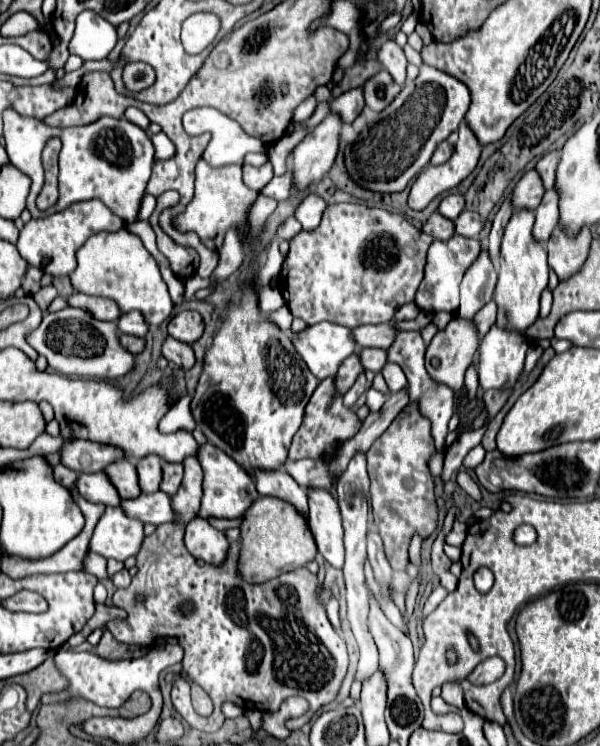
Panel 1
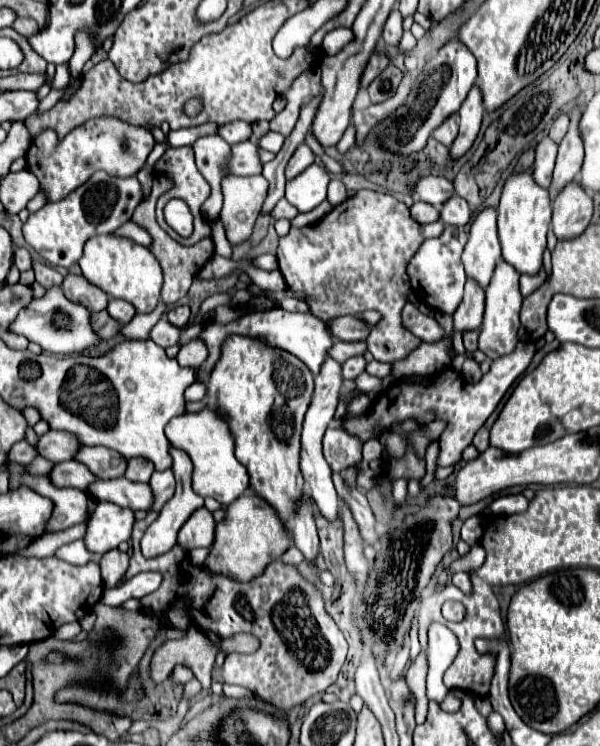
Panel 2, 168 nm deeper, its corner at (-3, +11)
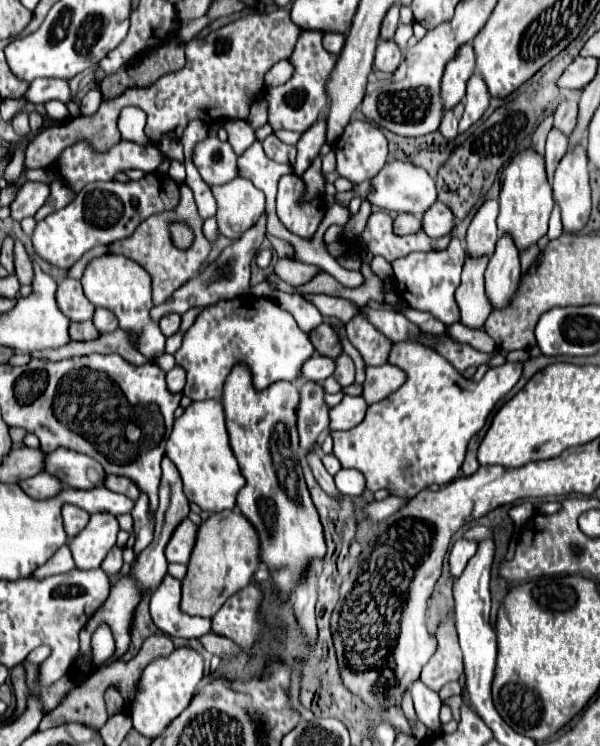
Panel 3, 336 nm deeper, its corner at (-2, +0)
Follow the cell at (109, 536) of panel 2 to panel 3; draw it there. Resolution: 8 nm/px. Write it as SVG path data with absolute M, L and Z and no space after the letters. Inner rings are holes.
M96 513L90 517L90 523L80 531L80 535L68 541L74 563L78 569L96 569L102 565L108 549L116 545L116 535L120 527L114 515Z

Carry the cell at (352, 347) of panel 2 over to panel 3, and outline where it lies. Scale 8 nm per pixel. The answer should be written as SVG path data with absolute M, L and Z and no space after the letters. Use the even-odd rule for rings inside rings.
M312 355L304 365L300 367L300 377L298 381L314 381L314 383L324 383L326 377L330 377L334 371L334 359L324 357L324 355Z

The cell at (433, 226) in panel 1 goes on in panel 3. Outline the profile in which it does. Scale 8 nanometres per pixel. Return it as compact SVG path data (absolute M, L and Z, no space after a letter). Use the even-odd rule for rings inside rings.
M400 213L394 219L394 233L396 235L410 235L410 233L418 233L418 231L420 231L420 219L416 219L414 215Z

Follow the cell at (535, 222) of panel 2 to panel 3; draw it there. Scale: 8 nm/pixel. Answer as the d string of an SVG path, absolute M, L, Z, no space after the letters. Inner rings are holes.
M532 147L520 151L502 171L500 177L500 215L498 215L498 231L510 233L516 239L516 245L522 249L534 245L548 231L550 211L554 207L552 187L546 177L544 157Z

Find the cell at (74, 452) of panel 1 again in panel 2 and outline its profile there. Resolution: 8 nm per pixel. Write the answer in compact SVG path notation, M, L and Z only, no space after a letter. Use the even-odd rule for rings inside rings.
M49 430L43 434L37 442L37 450L41 456L49 458L51 462L67 462L73 460L77 450L81 446L81 440L77 440L75 434L71 432L59 432L59 430Z

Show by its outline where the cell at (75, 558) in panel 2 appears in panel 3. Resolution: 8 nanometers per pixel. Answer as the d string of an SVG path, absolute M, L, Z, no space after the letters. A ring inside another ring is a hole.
M64 545L56 551L56 555L52 555L52 559L48 563L44 563L42 567L38 567L30 577L34 579L44 579L44 577L50 577L50 575L56 575L56 573L66 573L70 569L74 569L74 559L70 555L70 549Z

